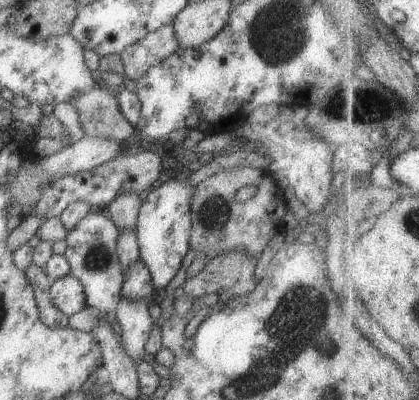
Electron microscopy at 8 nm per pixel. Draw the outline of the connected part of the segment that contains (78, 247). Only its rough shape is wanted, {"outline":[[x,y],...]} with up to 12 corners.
{"outline":[[90,210],[64,255],[87,304],[115,314],[125,279],[119,230]]}

